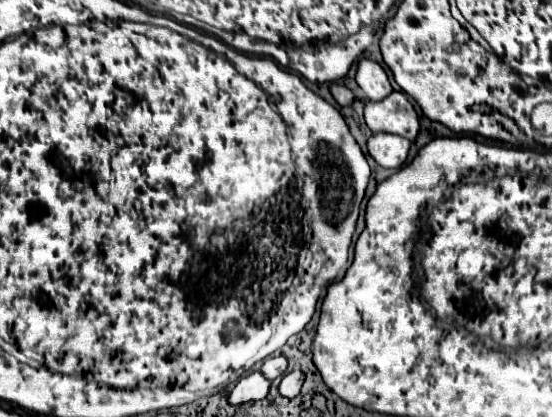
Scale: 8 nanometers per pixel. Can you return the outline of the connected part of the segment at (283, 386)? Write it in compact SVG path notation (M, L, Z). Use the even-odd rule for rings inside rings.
M293 370L293 372L285 374L279 382L279 396L295 398L301 390L301 384L303 384L303 372L301 370Z

